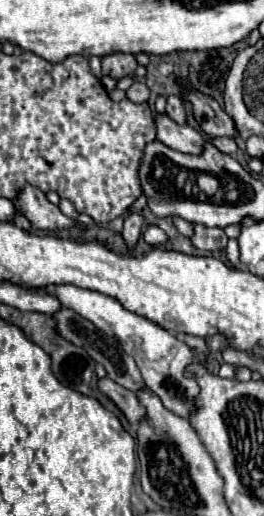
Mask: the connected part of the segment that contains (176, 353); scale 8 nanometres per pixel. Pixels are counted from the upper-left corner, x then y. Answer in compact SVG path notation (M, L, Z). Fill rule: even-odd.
M65 284L65 286L47 286L45 292L57 296L65 308L75 310L79 316L99 326L99 330L103 330L105 334L111 334L111 338L115 338L119 346L123 346L123 350L127 350L127 354L135 358L143 374L145 386L159 396L159 400L167 410L171 410L175 416L185 416L185 418L189 418L191 414L195 414L195 410L199 410L199 406L195 404L195 398L199 396L199 384L195 382L195 378L185 376L185 368L191 366L191 362L195 362L195 354L175 334L149 322L147 318L141 318L125 310L117 300L99 294L95 290L83 290Z

